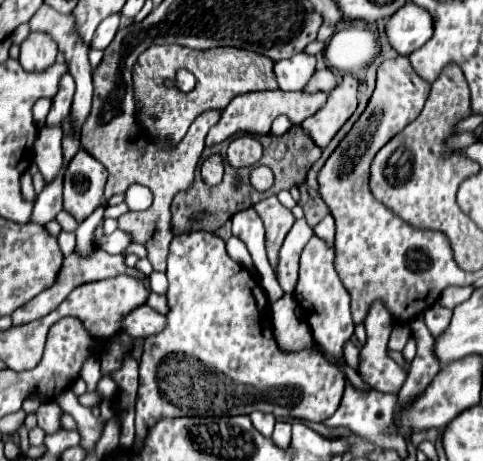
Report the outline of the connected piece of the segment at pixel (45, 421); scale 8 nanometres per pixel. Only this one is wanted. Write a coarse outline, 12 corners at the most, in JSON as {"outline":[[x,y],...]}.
{"outline":[[56,402],[36,410],[38,426],[46,434],[62,430],[62,410]]}

